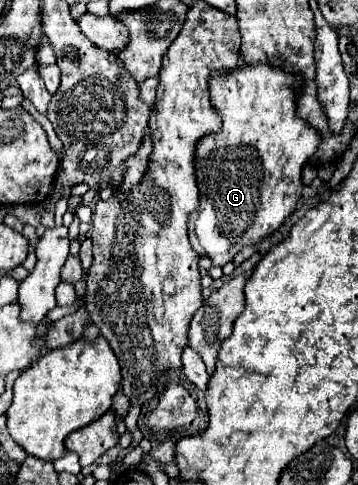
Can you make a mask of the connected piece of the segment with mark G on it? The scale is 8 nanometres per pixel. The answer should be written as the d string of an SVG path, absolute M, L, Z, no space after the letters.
M241 64L231 74L217 72L210 78L210 100L223 120L223 128L219 134L209 134L197 144L195 168L201 202L189 216L189 240L199 256L209 256L219 268L231 262L245 246L253 246L279 230L301 198L301 172L309 156L317 150L317 132L297 120L295 94L299 86L301 76L287 74L271 64Z

